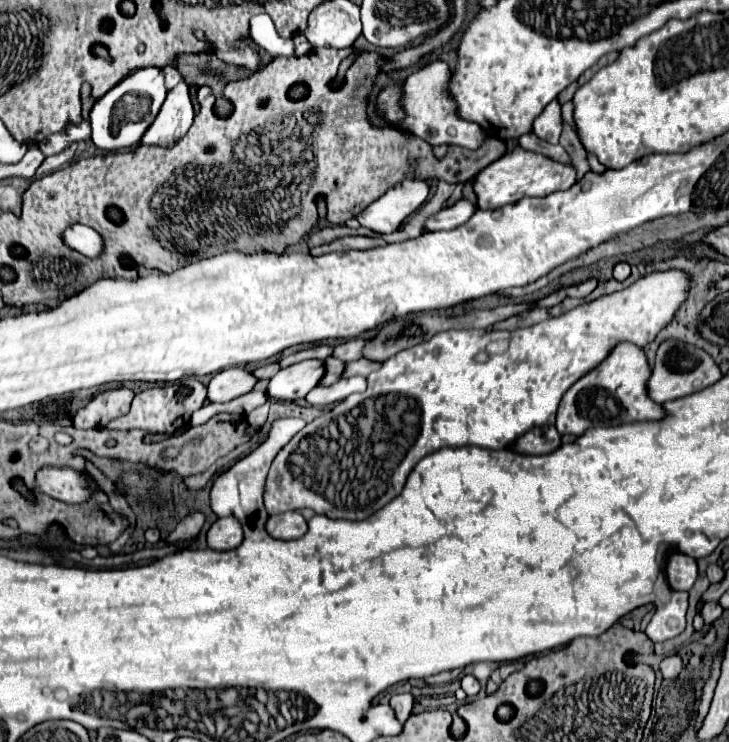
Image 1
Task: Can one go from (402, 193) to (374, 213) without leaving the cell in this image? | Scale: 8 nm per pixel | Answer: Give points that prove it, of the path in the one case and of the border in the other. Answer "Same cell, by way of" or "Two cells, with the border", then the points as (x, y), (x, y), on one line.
Same cell, by way of (388, 205)

